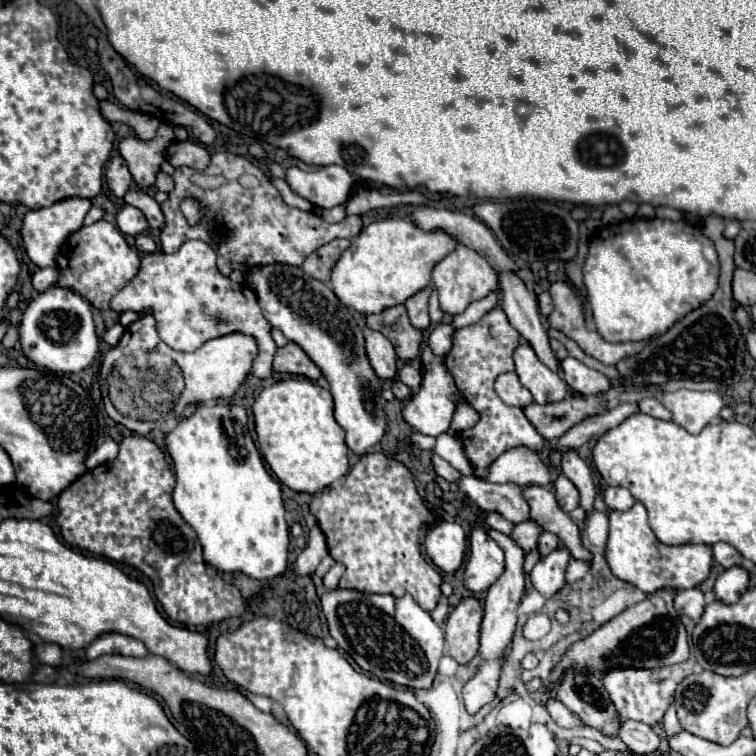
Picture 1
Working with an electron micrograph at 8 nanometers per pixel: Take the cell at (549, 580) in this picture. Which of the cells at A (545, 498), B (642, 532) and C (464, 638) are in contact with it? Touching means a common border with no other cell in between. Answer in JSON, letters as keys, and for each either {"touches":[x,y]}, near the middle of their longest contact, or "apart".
{"A":{"touches":[567,549]},"B":"apart","C":"apart"}

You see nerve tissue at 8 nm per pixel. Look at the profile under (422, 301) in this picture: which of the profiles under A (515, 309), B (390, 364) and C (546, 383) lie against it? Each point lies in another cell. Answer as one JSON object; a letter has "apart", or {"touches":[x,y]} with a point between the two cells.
{"A":"apart","B":"apart","C":"apart"}

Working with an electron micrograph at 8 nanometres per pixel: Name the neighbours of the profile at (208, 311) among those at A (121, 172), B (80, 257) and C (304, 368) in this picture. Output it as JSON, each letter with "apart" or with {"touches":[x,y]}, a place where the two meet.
{"A":"apart","B":{"touches":[128,281]},"C":{"touches":[272,359]}}

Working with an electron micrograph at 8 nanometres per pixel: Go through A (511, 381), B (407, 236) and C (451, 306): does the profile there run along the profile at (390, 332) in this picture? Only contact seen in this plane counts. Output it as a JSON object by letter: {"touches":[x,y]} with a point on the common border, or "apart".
{"A":"apart","B":{"touches":[385,308]},"C":"apart"}

